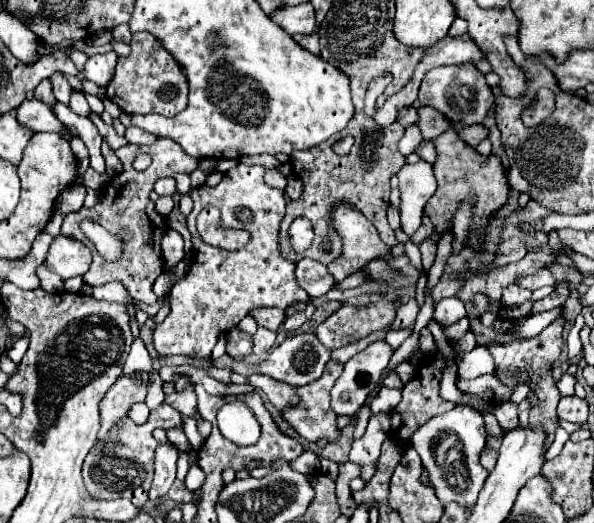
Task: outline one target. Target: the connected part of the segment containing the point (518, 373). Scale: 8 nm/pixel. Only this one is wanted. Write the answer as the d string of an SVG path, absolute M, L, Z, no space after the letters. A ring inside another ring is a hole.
M554 320L546 330L542 330L542 334L538 334L536 338L530 338L530 340L518 340L518 342L512 342L512 344L504 344L504 346L498 346L498 344L492 344L488 350L490 354L494 356L496 360L496 372L498 372L498 378L510 386L510 388L516 388L520 382L524 384L530 384L532 392L538 396L538 405L534 406L529 412L528 426L534 429L537 426L541 426L546 434L546 441L544 450L547 451L555 439L556 428L558 428L558 420L556 420L556 406L558 406L558 400L560 400L560 392L556 388L556 382L552 380L550 376L550 370L552 370L552 362L560 356L562 352L562 328L564 328L564 320Z

